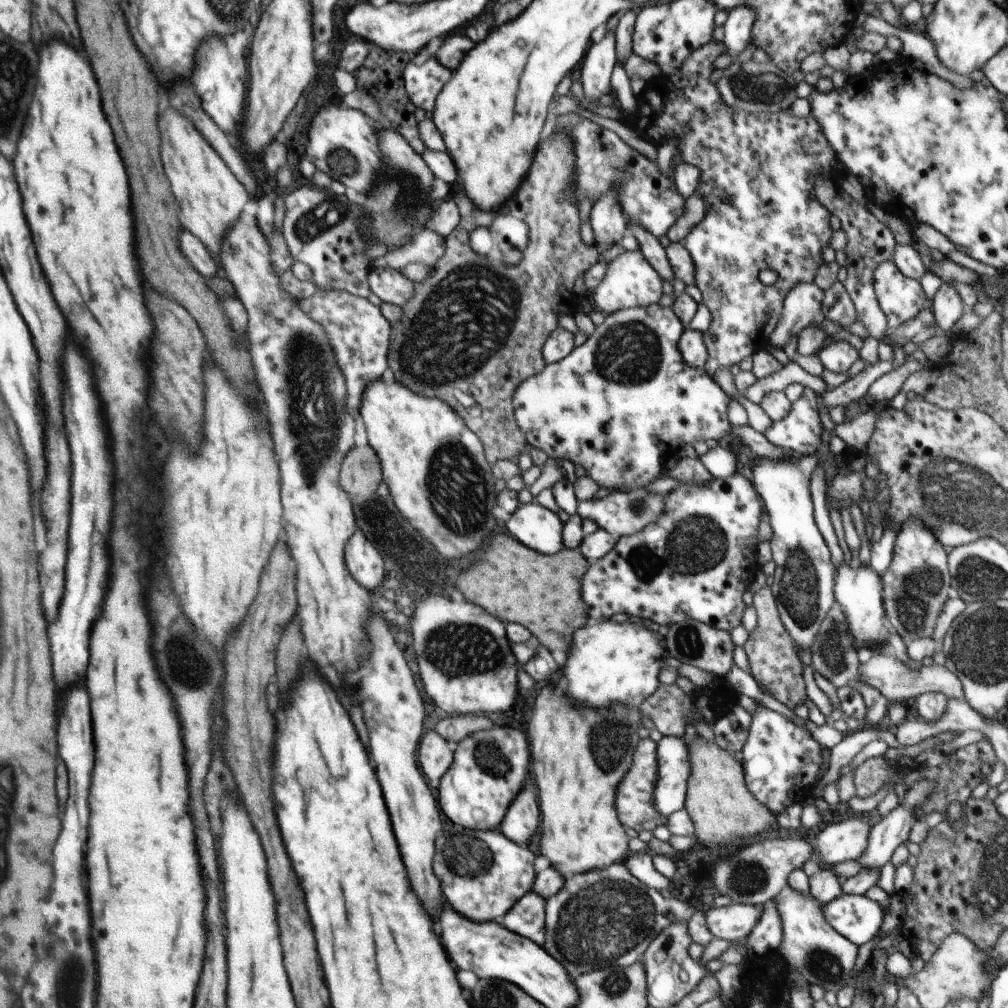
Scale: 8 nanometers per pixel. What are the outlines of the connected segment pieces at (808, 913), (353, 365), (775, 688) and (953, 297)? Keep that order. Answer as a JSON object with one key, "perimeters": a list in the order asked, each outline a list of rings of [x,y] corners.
{"perimeters":[[[[790,885],[773,900],[782,918],[782,944],[778,954],[786,962],[787,973],[796,970],[808,984],[822,986],[826,991],[839,992],[852,979],[858,946],[846,940],[826,922],[822,905],[812,896],[796,892]]],[[[321,289],[308,298],[297,301],[298,308],[306,316],[310,316],[314,322],[322,324],[324,332],[328,334],[328,344],[332,346],[336,364],[346,382],[346,408],[359,421],[364,390],[374,380],[382,379],[384,372],[389,367],[391,323],[384,318],[379,306],[370,303],[367,298],[354,296],[346,291]]],[[[763,587],[753,593],[753,606],[757,612],[757,624],[749,633],[748,640],[743,646],[749,657],[749,673],[763,692],[770,694],[790,710],[794,710],[798,704],[806,704],[809,699],[802,678],[804,665],[798,656],[796,644],[782,624],[778,608],[775,606],[775,596],[770,587]]],[[[942,283],[933,298],[931,311],[939,331],[949,335],[950,328],[960,320],[967,309],[954,284]]]]}

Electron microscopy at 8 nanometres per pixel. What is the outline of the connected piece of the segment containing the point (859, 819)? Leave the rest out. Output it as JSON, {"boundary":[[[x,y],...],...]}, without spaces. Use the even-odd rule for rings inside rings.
{"boundary":[[[866,813],[822,825],[821,832],[811,841],[814,857],[833,867],[845,860],[858,860],[868,846],[868,834],[872,828],[874,825],[871,825],[870,815]]]}

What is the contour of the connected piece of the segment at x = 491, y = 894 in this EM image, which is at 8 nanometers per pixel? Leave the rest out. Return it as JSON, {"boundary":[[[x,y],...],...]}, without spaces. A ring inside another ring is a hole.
{"boundary":[[[495,829],[486,830],[486,832],[482,832],[482,830],[470,830],[470,838],[466,836],[466,834],[448,834],[448,831],[442,832],[440,834],[440,838],[436,840],[436,856],[434,856],[434,874],[438,876],[438,880],[440,880],[440,884],[442,884],[442,892],[444,892],[444,898],[452,904],[452,908],[456,908],[458,912],[460,912],[460,916],[464,916],[464,918],[468,918],[468,920],[474,920],[474,922],[499,922],[500,919],[514,908],[514,904],[520,900],[525,894],[532,891],[532,887],[534,886],[534,882],[536,882],[536,870],[534,868],[534,863],[536,860],[536,856],[534,853],[528,849],[528,847],[518,846],[516,842],[512,842],[512,840],[508,840],[500,831],[496,831]]]}

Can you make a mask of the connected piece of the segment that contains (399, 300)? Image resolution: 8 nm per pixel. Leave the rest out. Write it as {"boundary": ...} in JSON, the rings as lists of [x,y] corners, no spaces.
{"boundary":[[[373,267],[368,272],[370,290],[384,303],[402,307],[408,299],[413,298],[414,283],[399,270],[386,267]]]}

